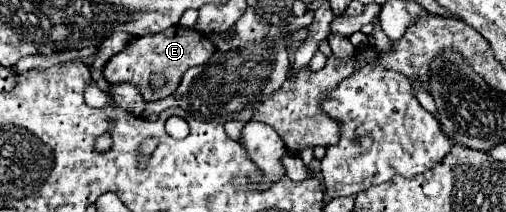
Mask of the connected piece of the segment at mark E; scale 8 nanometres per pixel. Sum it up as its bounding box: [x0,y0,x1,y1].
[103,25,215,101]

